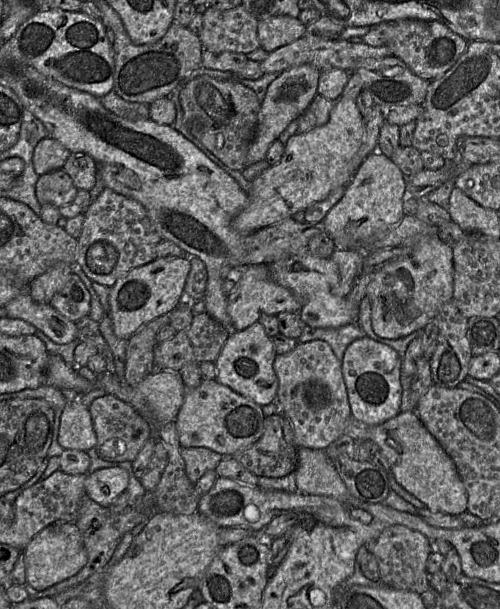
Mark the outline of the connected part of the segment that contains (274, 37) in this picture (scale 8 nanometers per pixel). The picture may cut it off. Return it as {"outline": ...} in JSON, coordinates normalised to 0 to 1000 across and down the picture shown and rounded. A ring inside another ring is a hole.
{"outline":[[[544,26],[516,36],[520,77],[536,87],[588,69],[612,53],[614,43],[582,26]]]}

